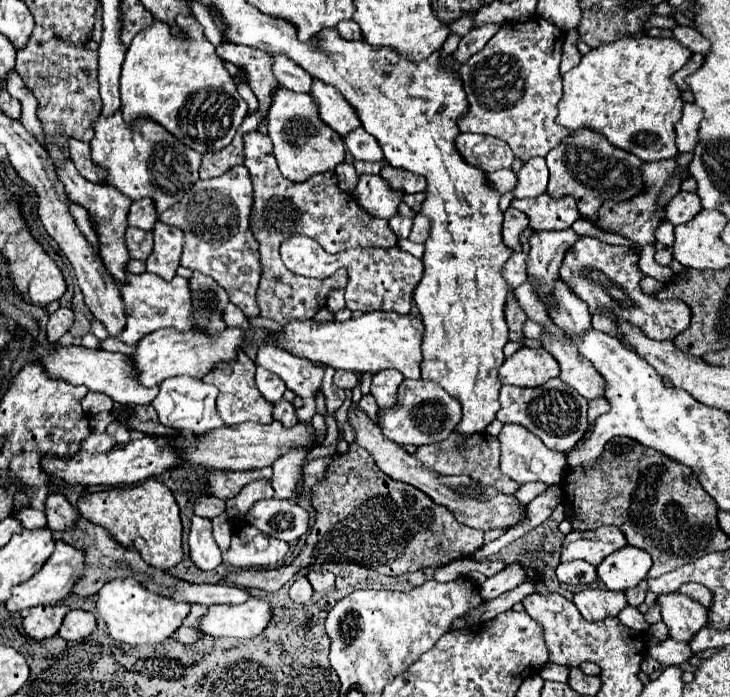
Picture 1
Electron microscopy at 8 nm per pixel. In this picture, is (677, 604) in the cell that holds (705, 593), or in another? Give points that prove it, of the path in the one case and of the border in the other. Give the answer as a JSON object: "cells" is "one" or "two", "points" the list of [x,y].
{"cells":"two","points":[[677,592],[690,597],[690,599],[708,608]]}

